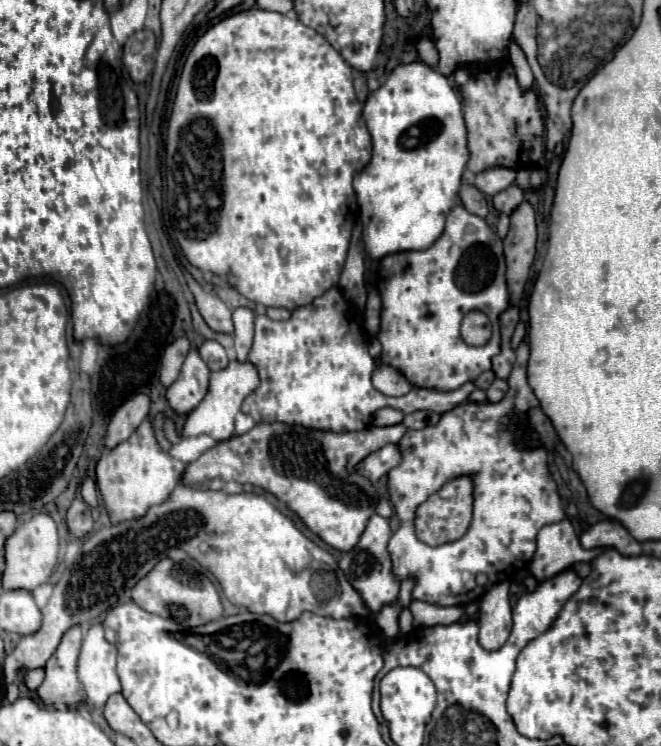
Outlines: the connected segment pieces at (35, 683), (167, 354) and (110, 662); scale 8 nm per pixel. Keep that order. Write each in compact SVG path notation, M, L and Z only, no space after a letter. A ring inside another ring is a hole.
M40 668L26 672L26 676L24 676L24 684L26 684L26 690L28 690L28 692L34 692L34 690L42 684L44 678L40 678L40 674L44 674L44 670L40 670Z
M186 336L182 338L176 338L166 350L164 350L164 356L162 356L162 368L160 368L160 382L164 386L170 386L176 378L178 378L178 372L180 372L180 366L186 358L190 350L190 342Z
M100 622L92 624L84 636L78 678L94 708L102 708L112 694L122 690L116 674L116 648L104 638L104 626Z

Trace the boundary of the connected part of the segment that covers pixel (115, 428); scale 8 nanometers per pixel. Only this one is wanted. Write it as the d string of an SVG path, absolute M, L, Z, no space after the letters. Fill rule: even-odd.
M136 394L126 400L110 420L108 432L104 436L104 446L114 448L116 444L124 442L148 416L150 412L150 398L146 394Z

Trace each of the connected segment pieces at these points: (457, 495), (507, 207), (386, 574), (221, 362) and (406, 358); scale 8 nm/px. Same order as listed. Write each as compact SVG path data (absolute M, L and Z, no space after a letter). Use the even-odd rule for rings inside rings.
M468 476L450 480L442 486L442 490L438 490L436 494L432 494L426 502L422 502L416 510L416 536L418 540L422 540L428 546L440 546L446 542L454 542L460 540L472 520L472 480Z
M512 184L508 186L506 190L502 190L500 194L494 194L492 196L492 204L498 212L504 212L504 214L512 214L512 210L516 210L516 206L520 206L520 202L524 202L524 192Z
M374 514L360 538L360 542L356 544L354 550L346 552L342 556L342 560L338 562L342 572L346 574L348 582L352 582L354 590L360 594L360 598L364 598L364 606L370 610L370 616L374 618L382 606L386 604L394 604L398 600L398 592L400 592L400 582L398 578L392 574L392 560L390 554L386 550L390 540L390 524L386 518Z
M206 340L198 352L210 370L222 370L224 366L228 366L226 350L216 340Z
M454 206L446 218L444 234L426 250L410 250L390 254L380 260L378 290L382 294L382 326L378 340L382 344L382 362L400 370L412 386L454 390L462 384L476 380L482 372L490 370L492 356L500 352L498 316L510 306L506 286L506 264L502 240L488 228L484 218L470 214L464 206ZM470 310L484 312L492 322L492 340L486 346L468 346L460 338L460 322Z

